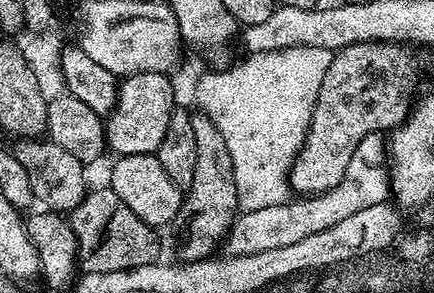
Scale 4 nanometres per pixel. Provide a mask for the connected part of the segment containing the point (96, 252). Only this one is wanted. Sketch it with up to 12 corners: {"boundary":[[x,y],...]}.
{"boundary":[[110,185],[69,212],[77,267],[156,262],[153,228]]}

